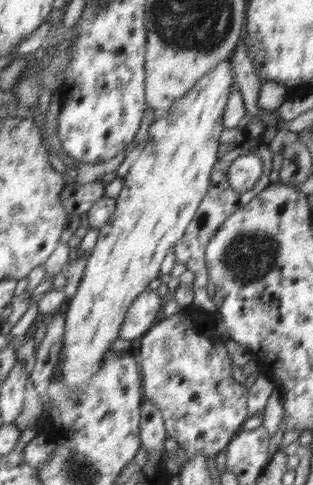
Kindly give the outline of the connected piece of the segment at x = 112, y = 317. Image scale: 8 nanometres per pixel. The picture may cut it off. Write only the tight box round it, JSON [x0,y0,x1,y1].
[58,48,237,388]

